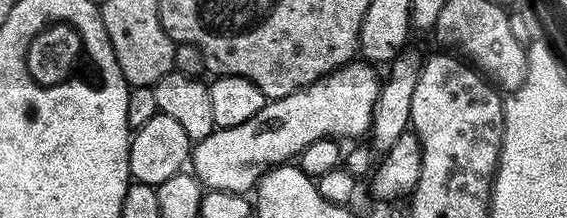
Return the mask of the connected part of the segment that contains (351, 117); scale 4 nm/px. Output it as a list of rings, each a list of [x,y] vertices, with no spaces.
[[[350,61],[345,64],[344,67],[338,67],[337,70],[332,71],[330,75],[324,76],[317,79],[313,83],[308,83],[307,86],[299,88],[297,91],[292,91],[287,97],[279,97],[278,99],[270,99],[266,102],[263,109],[259,109],[259,113],[255,113],[255,117],[251,117],[251,121],[243,121],[243,125],[231,125],[230,127],[218,127],[217,130],[213,131],[207,137],[196,140],[191,147],[191,171],[192,174],[197,176],[197,180],[201,182],[201,186],[214,191],[215,189],[227,189],[228,191],[239,191],[242,193],[249,193],[256,188],[257,184],[260,183],[262,175],[269,170],[270,167],[280,167],[282,165],[288,164],[289,159],[292,157],[300,156],[300,153],[304,147],[311,145],[311,141],[319,141],[326,137],[330,139],[335,139],[338,141],[346,141],[345,139],[353,139],[356,135],[361,135],[370,130],[373,126],[373,110],[377,105],[377,98],[381,93],[382,80],[377,79],[377,75],[372,66],[368,62],[360,61]]]

